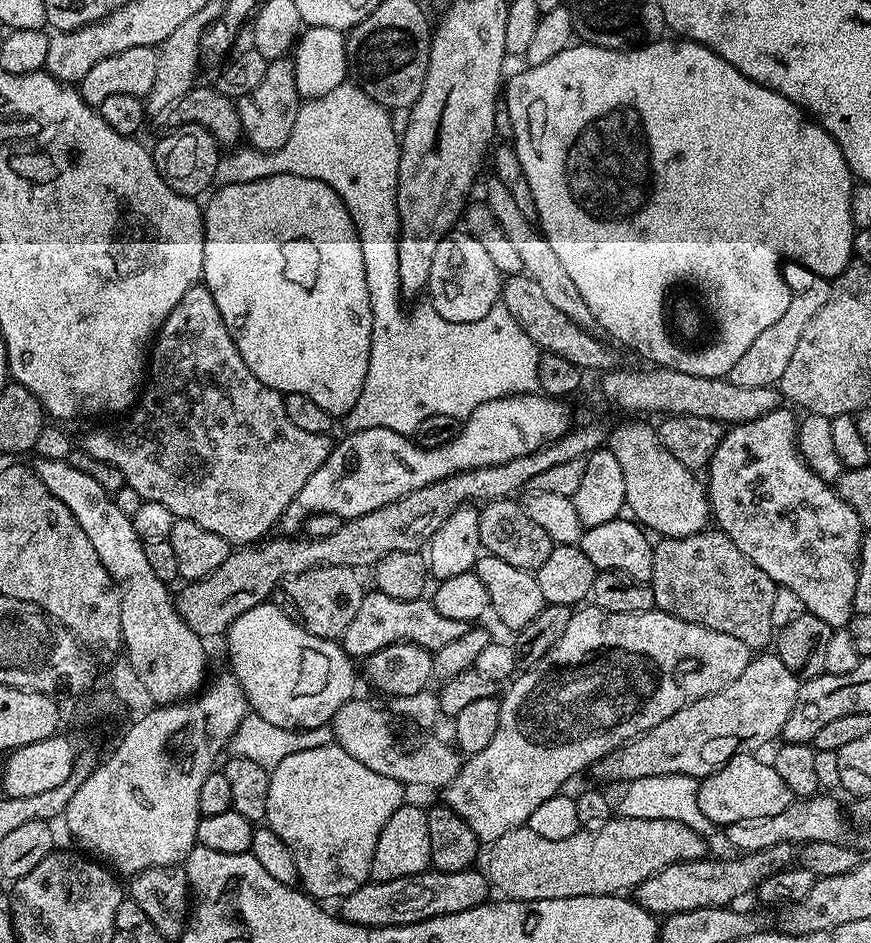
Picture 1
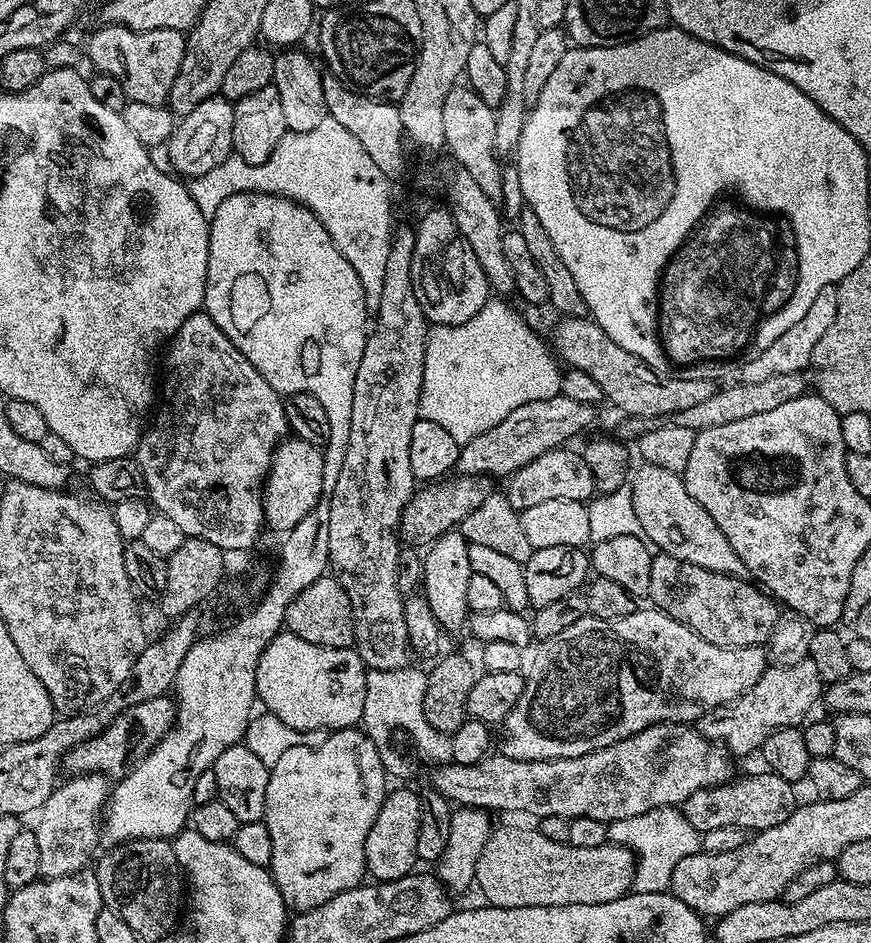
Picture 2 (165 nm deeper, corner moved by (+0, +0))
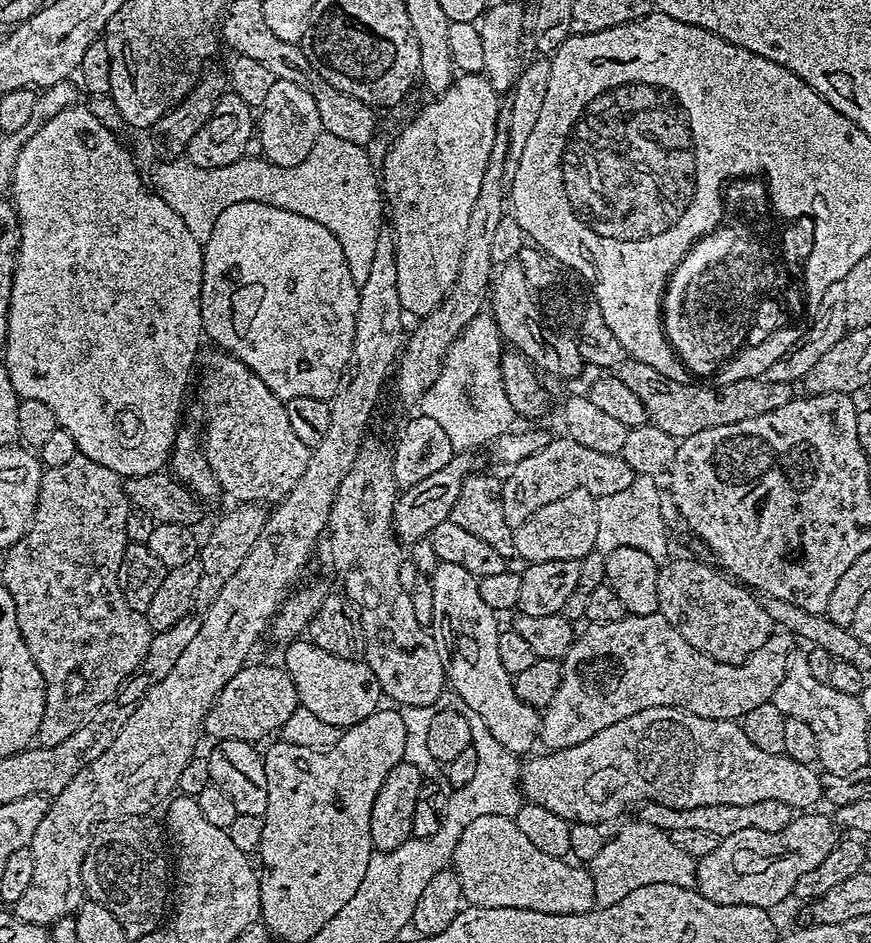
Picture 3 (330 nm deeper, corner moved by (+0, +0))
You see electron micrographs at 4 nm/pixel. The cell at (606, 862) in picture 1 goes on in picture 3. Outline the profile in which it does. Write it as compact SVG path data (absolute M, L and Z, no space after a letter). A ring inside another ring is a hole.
M482 814L482 818L474 818L474 822L465 824L452 851L451 867L460 883L464 900L478 908L517 908L538 910L542 914L582 914L597 907L591 871L559 856L542 854L542 850L538 850L538 846L534 846L534 842L530 842L522 830L518 830L515 819L508 814Z

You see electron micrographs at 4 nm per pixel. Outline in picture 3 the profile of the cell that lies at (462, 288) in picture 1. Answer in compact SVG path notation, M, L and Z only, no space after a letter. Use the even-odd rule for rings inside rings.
M460 74L453 79L452 84L445 92L439 93L432 101L401 130L396 136L396 141L388 148L384 156L384 172L382 168L382 196L390 209L390 227L392 237L396 239L396 261L398 262L398 298L405 313L416 315L416 318L428 316L444 299L458 276L458 266L462 266L462 250L466 242L466 225L470 219L470 210L474 206L474 198L478 198L478 189L482 186L482 174L486 170L486 162L490 160L490 150L496 137L496 122L502 103L501 93L490 86L487 76Z

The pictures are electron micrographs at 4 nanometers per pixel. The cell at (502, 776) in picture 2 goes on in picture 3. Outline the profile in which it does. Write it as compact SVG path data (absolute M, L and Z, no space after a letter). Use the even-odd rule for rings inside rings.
M651 708L650 710L642 710L638 714L630 714L630 718L622 718L622 722L614 722L614 726L606 726L606 730L598 730L598 734L594 734L594 738L586 738L586 742L578 742L578 746L570 746L569 748L557 748L555 750L548 750L543 753L545 756L533 755L531 758L533 760L528 760L524 764L524 769L518 772L518 788L522 793L524 791L523 799L529 804L537 804L538 806L544 806L546 810L550 810L550 814L558 814L558 818L569 821L572 824L598 824L601 826L607 825L607 820L619 821L620 815L623 812L628 812L631 808L636 808L639 804L645 804L645 806L651 806L654 804L661 804L667 808L697 808L698 806L722 806L723 804L729 804L730 806L746 806L747 804L753 804L754 802L766 802L767 800L777 800L778 802L786 802L786 806L790 806L794 810L812 810L817 807L816 803L821 803L822 797L824 795L824 785L822 783L822 776L819 771L813 765L803 764L802 762L794 762L794 758L778 754L766 754L766 750L758 750L758 746L754 746L754 742L750 742L750 738L746 738L743 727L735 720L715 720L714 718L702 718L698 714L690 714L689 712L684 712L680 708Z

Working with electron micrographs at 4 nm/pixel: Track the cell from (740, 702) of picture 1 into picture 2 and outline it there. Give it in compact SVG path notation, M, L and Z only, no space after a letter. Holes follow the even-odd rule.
M803 660L789 668L769 666L746 694L707 712L698 722L700 734L715 744L723 744L733 757L748 756L755 748L756 751L763 749L764 739L771 732L803 725L809 719L808 711L818 704L825 687L818 666L814 666L812 660Z

